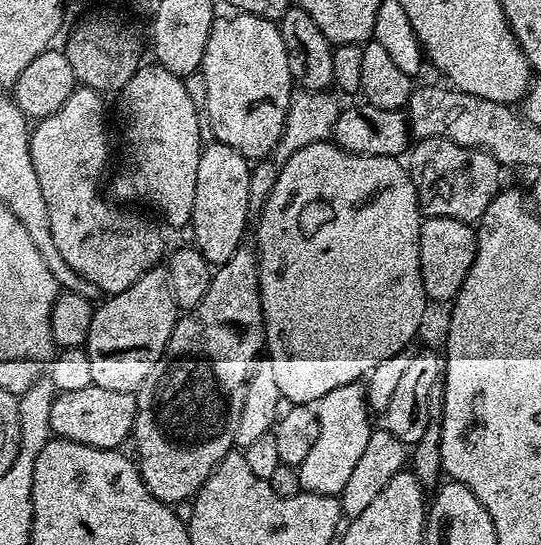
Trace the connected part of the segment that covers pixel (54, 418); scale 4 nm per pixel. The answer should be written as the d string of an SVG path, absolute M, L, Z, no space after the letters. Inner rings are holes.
M91 385L82 391L57 392L50 407L50 427L61 441L73 441L99 449L117 450L132 435L136 418L136 395L126 391L106 391Z

